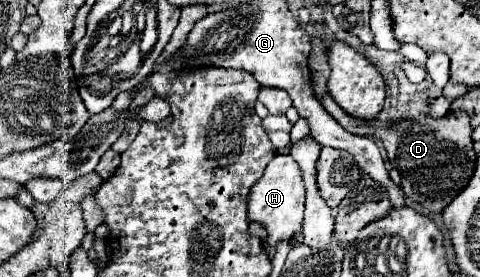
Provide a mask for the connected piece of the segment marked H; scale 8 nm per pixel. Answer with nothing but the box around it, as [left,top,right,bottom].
[249,156,305,258]

